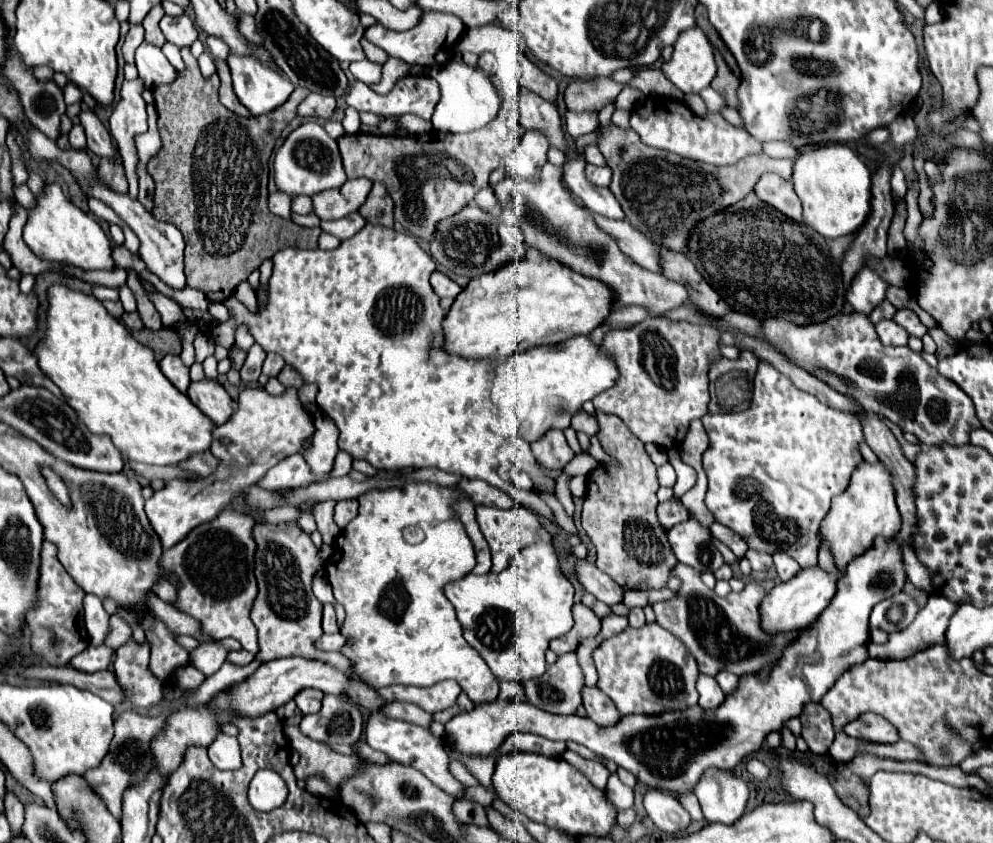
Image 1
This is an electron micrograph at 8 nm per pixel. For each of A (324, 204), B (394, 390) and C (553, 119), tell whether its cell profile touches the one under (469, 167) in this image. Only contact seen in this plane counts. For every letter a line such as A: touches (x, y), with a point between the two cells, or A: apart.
A: touches (361, 177)
B: touches (409, 233)
C: touches (520, 121)

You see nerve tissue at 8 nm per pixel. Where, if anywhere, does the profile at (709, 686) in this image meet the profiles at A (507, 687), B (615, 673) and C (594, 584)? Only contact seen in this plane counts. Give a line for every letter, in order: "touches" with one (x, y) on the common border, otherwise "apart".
A: apart
B: touches (696, 688)
C: apart

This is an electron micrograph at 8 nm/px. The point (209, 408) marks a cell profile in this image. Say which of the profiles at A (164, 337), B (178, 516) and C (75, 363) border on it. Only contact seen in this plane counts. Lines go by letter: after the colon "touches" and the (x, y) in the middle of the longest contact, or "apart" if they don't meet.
A: apart
B: touches (228, 417)
C: touches (200, 409)

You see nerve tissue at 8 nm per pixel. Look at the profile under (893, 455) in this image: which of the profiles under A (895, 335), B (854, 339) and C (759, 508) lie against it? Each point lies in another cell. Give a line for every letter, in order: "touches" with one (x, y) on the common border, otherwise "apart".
A: apart
B: touches (875, 413)
C: touches (862, 428)

